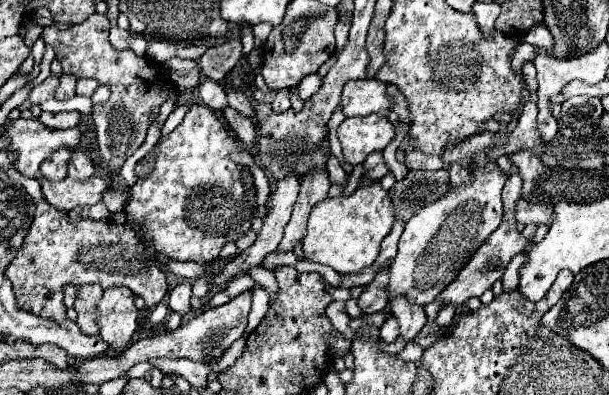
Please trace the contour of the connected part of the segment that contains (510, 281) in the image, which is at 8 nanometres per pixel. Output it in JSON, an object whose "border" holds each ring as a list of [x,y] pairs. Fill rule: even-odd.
{"border":[[[518,253],[512,261],[510,261],[510,265],[506,267],[506,271],[504,271],[504,277],[502,277],[502,287],[504,287],[504,291],[514,291],[516,287],[518,287],[518,271],[520,271],[520,267],[526,263],[526,255],[524,253]]]}

